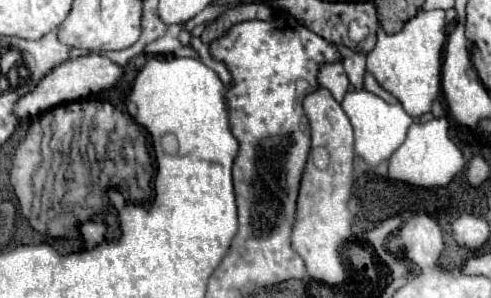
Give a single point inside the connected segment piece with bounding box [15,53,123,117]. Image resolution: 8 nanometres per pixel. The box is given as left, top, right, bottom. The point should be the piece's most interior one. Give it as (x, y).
(84, 76)

